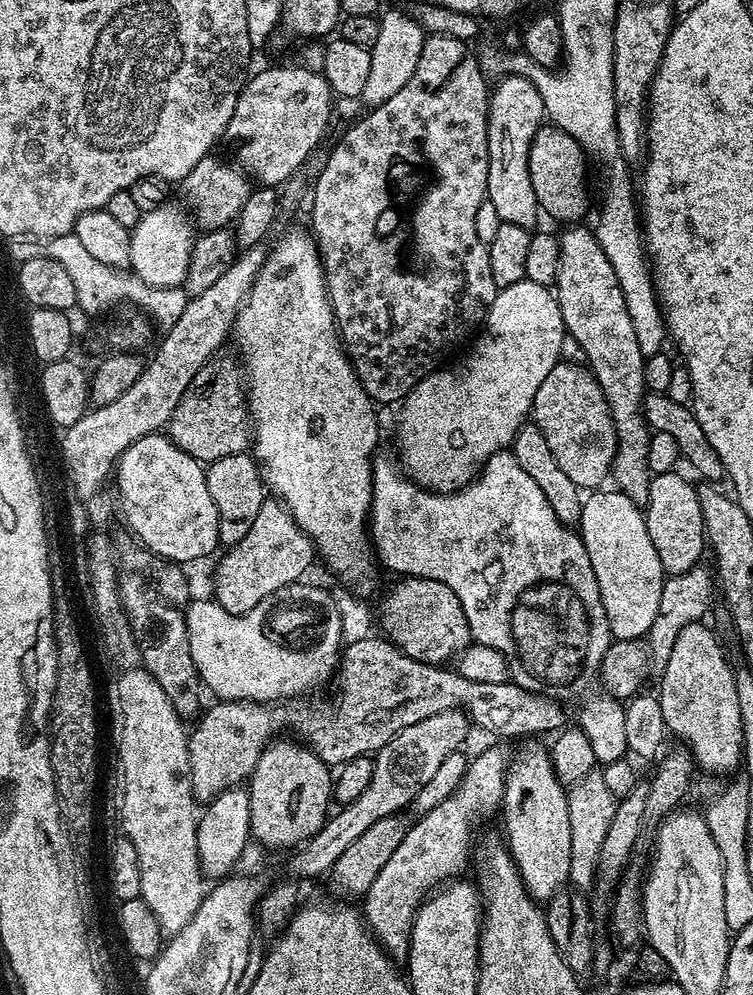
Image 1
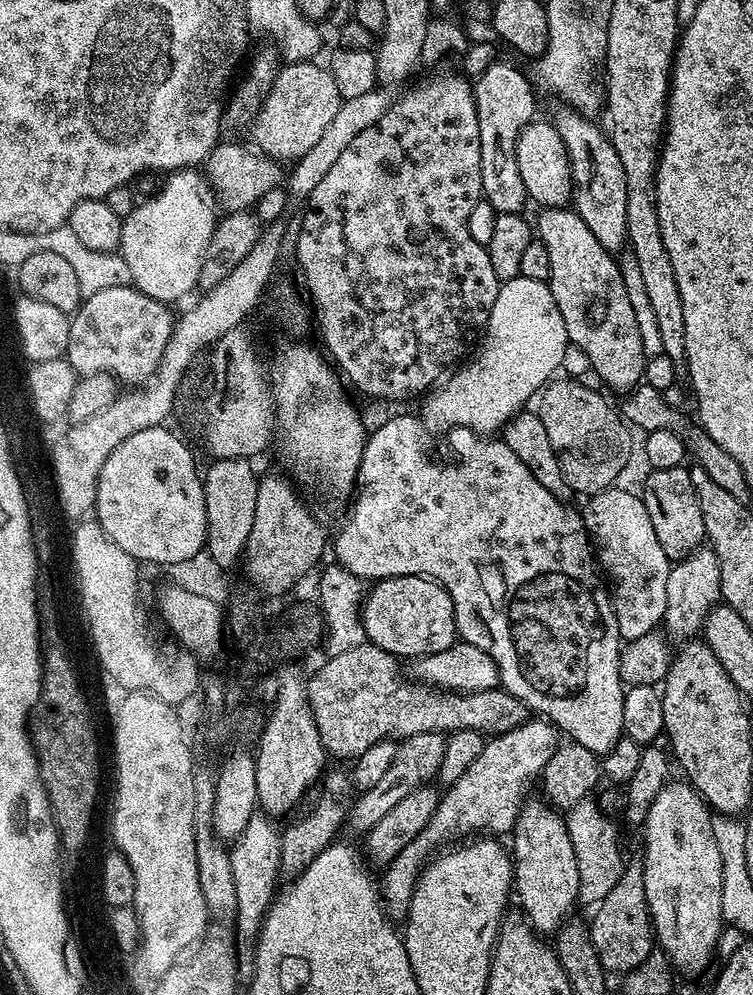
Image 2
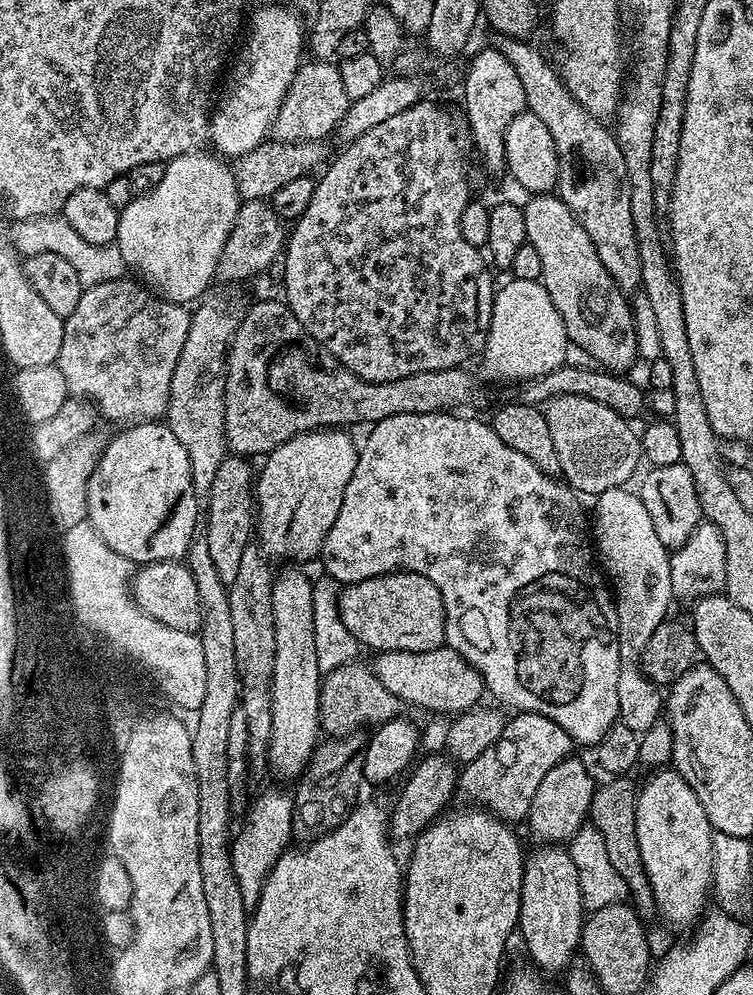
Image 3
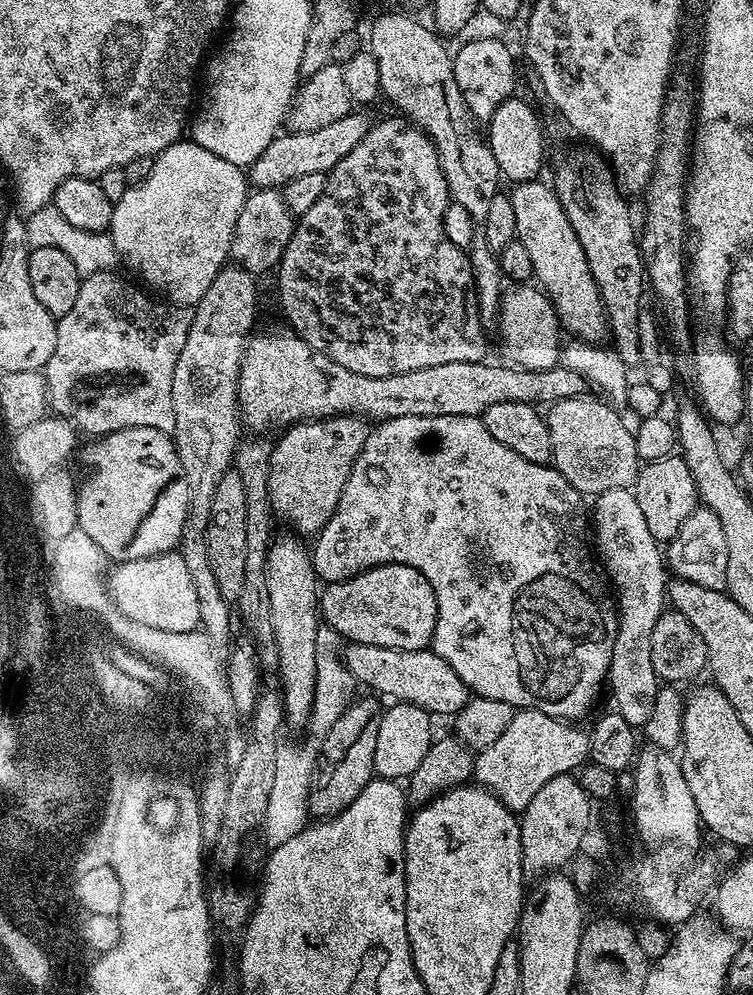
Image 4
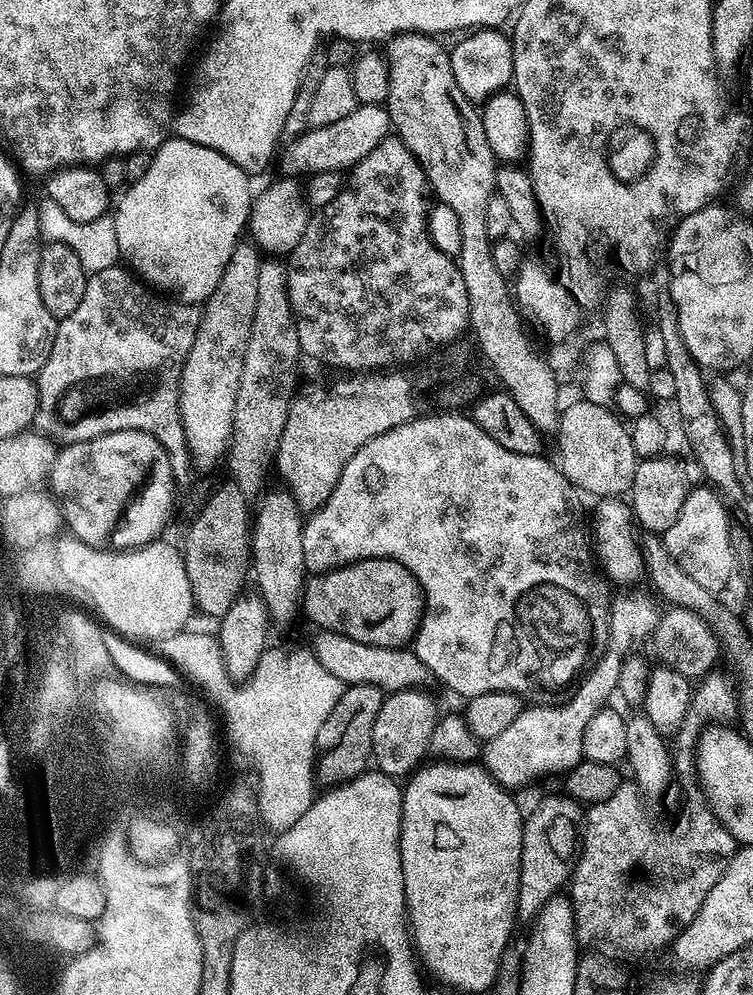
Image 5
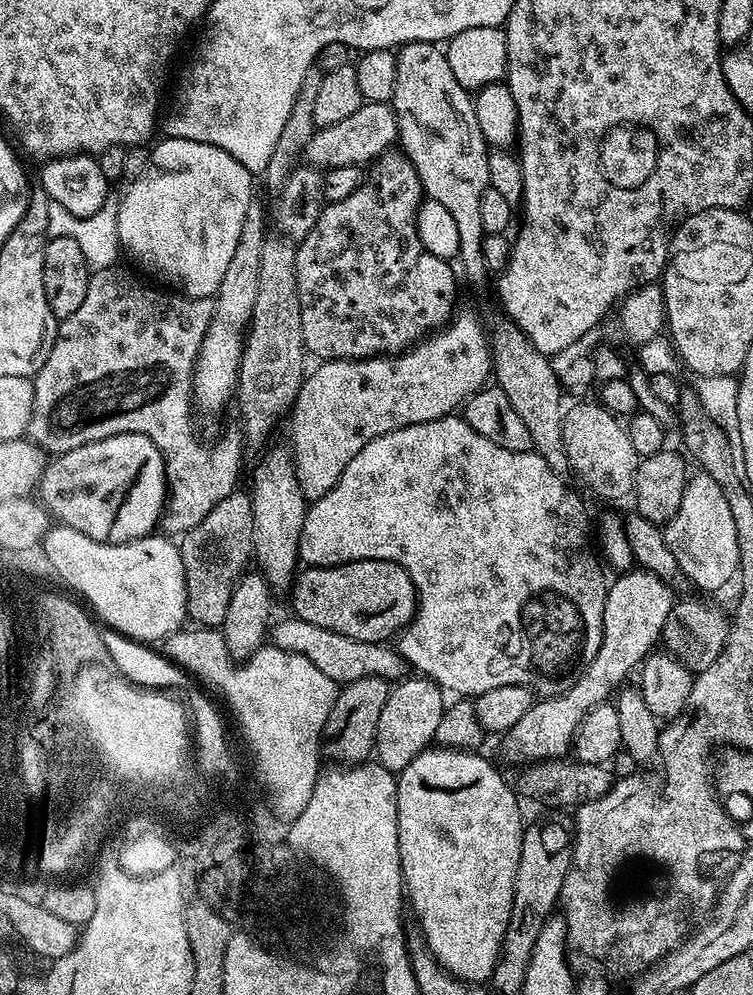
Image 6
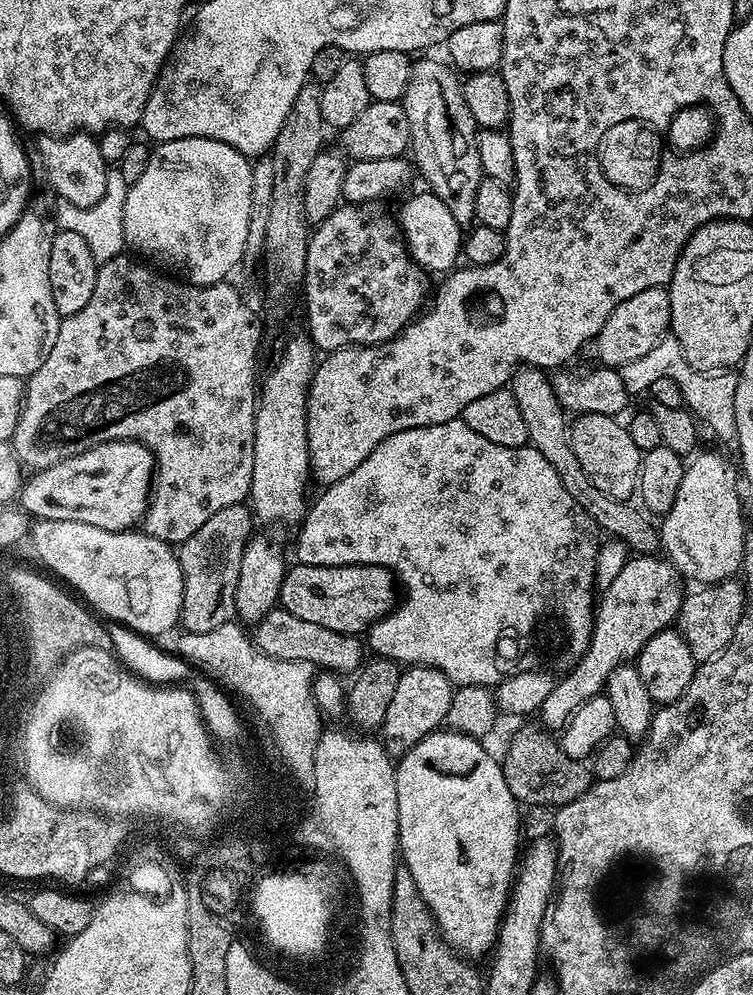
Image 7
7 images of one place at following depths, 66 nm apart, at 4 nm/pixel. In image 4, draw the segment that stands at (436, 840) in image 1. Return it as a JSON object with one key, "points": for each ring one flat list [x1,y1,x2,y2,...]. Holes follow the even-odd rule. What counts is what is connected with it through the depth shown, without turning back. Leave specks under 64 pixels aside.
{"points":[[522,708,517,711,510,726,506,726,506,731,495,742,490,742,490,746,475,753,474,780,479,787,493,792,511,812,520,814,526,806,530,806,530,798,534,798,534,794,538,794,538,790,542,790,542,786,546,786,550,778,575,773,589,756,590,736,585,729,583,732,575,723,559,720,550,714,542,714,533,708]]}

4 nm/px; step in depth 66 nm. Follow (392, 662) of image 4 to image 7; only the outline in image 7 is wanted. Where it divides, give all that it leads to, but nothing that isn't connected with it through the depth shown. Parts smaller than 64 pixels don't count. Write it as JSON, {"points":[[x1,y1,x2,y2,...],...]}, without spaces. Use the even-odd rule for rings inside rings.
{"points":[[279,606,273,608,266,614,266,618,262,618,254,625,254,643,267,656,290,662,310,662,317,669,327,670,332,674,345,674,344,672,352,674,365,663,366,648,358,641,356,636,326,630,326,626,306,622,303,618,294,618,294,614]]}

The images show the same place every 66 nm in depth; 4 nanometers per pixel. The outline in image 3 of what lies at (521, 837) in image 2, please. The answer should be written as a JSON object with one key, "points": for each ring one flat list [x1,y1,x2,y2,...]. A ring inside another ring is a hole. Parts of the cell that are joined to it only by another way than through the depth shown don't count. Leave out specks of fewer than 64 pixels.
{"points":[[540,846,527,853,522,878,518,936,528,947,528,956,541,973,563,973,580,947,586,911,579,892,578,869,569,849,564,846]]}

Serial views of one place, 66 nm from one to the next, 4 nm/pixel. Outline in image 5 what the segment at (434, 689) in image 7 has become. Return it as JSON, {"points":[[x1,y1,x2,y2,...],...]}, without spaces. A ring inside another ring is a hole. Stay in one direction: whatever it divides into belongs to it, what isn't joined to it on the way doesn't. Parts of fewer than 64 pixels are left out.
{"points":[[424,690,393,692,385,695,382,710,378,710,378,718,374,718,374,738,372,739,372,760,379,771,393,778,407,777,425,763,424,756,429,755,430,738,434,738,438,711,436,704,424,693]]}

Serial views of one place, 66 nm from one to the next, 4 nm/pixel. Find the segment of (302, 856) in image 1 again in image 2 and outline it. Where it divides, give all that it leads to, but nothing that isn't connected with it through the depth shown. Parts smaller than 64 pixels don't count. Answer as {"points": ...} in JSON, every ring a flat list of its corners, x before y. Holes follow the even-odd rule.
{"points":[[423,732,403,737,396,744,396,753,390,766,386,766,386,774,382,774,382,778,374,786,370,786,370,790,362,793,357,804,355,801,351,805,347,827,352,827,359,834,367,834,374,826,378,826,378,822,390,809,402,802,402,798,414,794,414,790,425,787,432,780,435,781,444,757,445,739,445,733,442,732]]}

